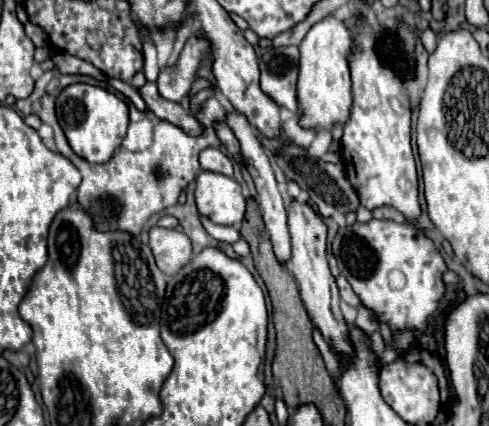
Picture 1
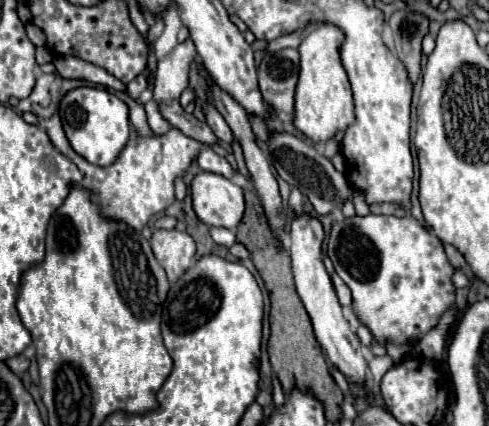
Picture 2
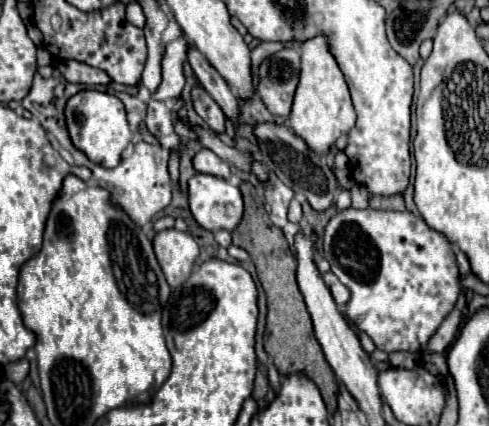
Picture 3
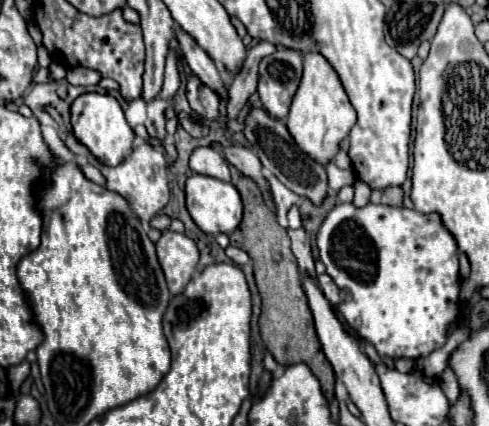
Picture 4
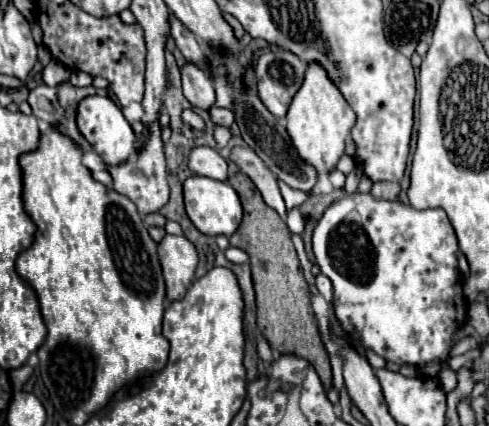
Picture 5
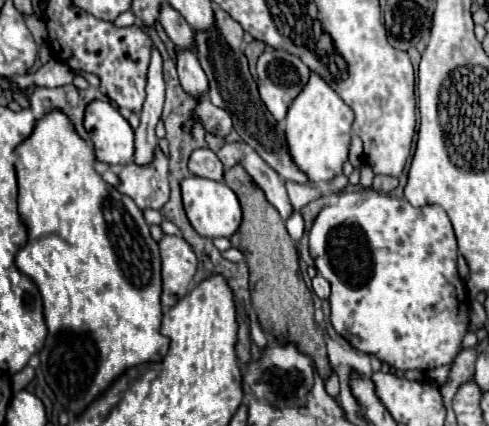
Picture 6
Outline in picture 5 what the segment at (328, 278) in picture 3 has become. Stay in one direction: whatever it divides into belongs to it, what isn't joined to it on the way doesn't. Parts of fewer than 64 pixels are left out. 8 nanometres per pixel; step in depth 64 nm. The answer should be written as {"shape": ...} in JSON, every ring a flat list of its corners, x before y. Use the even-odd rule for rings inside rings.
{"shape":[[318,274,318,276,316,276,316,286,318,286,318,292,324,296,324,300,326,300,328,304,332,304,332,300,334,300,332,282,330,282,324,274]]}

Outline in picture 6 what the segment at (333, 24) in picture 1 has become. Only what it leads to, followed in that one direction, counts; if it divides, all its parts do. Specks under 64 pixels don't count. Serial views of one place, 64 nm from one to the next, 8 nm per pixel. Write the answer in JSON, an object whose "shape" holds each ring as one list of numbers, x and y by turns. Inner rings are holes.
{"shape":[[312,72,308,84,290,104,286,114,286,138,290,154,298,168,306,172,312,182,332,180,336,174,340,174,342,164,348,160,352,122,354,112,344,104,344,100,340,100,340,96,326,84,322,76]]}

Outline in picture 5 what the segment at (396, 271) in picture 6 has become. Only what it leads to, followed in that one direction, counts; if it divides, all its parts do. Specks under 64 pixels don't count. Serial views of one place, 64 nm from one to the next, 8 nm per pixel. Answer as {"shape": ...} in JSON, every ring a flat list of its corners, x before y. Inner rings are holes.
{"shape":[[352,194,352,196,344,196,340,200,336,200,320,218,318,226,314,228,314,232,342,232,342,238,338,242,332,240,316,240,312,238,314,244,314,254,316,254,316,262,322,270,324,276,328,276,332,280,334,286,334,312,338,322,342,324,342,328,356,340,360,342,364,348,374,350,376,354,380,354,384,360,394,362,394,364,426,364,432,360,446,360,450,348,452,348,452,336,454,332,464,324,464,300,462,300,462,284,460,284,460,274,458,274,458,242,456,242,456,234,448,222,448,216,444,210,434,208,434,210,416,210,412,206,406,206,402,202,388,202,388,200,374,200,372,194]]}

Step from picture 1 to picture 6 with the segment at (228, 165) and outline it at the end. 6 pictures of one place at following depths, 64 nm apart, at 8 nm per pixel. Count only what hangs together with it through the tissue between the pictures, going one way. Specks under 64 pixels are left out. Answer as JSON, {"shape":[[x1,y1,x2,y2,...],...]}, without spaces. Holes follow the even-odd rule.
{"shape":[[210,148,194,150,190,156,190,162,188,162,188,168,192,174,202,176,202,178,224,180,224,164,216,156,216,152,212,152]]}

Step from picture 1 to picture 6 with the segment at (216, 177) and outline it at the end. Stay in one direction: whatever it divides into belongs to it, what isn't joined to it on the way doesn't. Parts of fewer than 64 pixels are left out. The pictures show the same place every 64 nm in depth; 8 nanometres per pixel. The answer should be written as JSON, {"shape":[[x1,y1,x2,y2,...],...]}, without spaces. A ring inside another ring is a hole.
{"shape":[[190,176,182,182,182,200,184,200,186,216,192,224,192,228,200,236,206,236,206,238,226,236,226,238,230,238,240,226,240,220,242,220,240,202,238,202,234,190,224,182,216,182,216,180,208,180,208,178,200,178,200,176]]}

